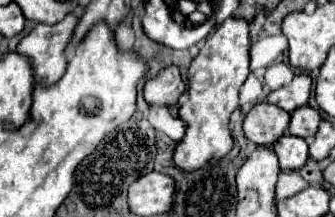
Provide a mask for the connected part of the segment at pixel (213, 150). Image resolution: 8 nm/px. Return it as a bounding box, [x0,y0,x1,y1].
[174,17,250,171]

